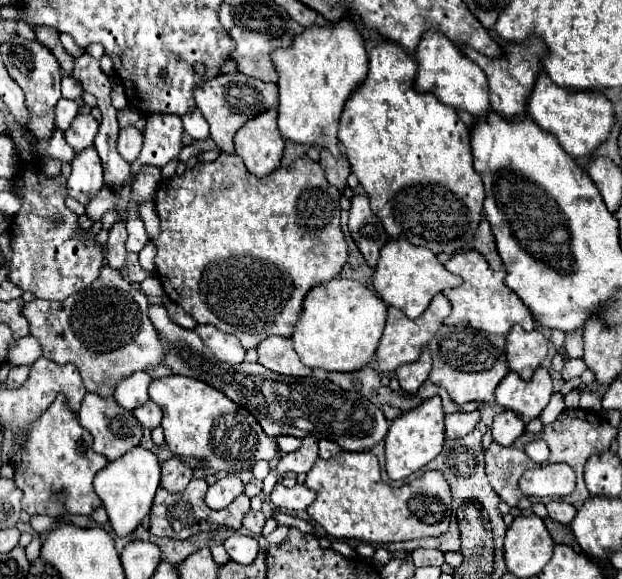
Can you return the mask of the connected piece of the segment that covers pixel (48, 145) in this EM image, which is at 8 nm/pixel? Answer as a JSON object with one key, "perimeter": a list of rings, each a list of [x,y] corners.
{"perimeter":[[[55,129],[49,139],[41,139],[41,141],[37,143],[37,151],[39,151],[39,155],[43,155],[43,157],[59,159],[63,165],[71,163],[73,157],[75,157],[75,151],[73,151],[73,149],[67,145],[67,141],[65,141],[65,133],[61,133],[59,129]]]}

